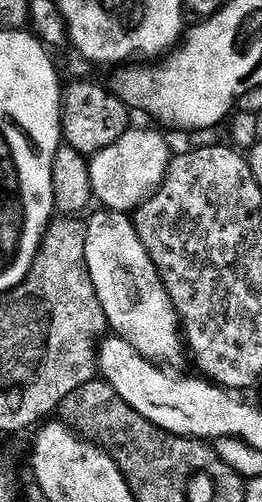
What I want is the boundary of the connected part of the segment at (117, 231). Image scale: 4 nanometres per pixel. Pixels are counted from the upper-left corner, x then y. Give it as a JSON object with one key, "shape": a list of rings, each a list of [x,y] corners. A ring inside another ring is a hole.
{"shape":[[[106,208],[96,211],[85,222],[85,264],[89,268],[97,300],[101,300],[107,325],[118,337],[137,348],[141,356],[156,364],[167,364],[170,358],[178,356],[179,350],[181,354],[181,330],[175,306],[167,297],[167,290],[137,236],[132,215]]]}

